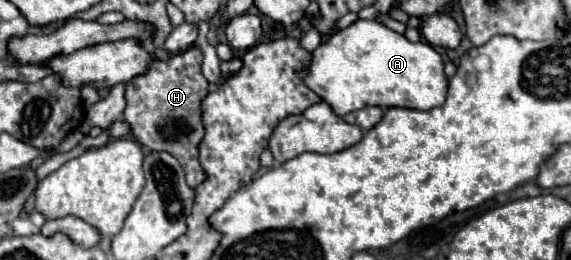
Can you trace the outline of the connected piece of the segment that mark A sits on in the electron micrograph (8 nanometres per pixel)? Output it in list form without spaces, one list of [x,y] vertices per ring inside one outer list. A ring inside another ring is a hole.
[[[356,20],[352,26],[336,32],[330,36],[326,44],[320,44],[312,52],[312,64],[306,72],[300,72],[304,84],[314,90],[320,98],[324,98],[338,116],[348,112],[366,108],[366,106],[380,106],[380,108],[416,108],[416,110],[430,110],[442,106],[446,100],[448,78],[444,74],[442,56],[426,42],[410,42],[406,36],[396,34],[394,30],[378,24],[376,20]]]

